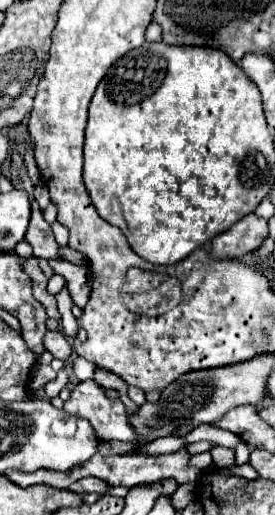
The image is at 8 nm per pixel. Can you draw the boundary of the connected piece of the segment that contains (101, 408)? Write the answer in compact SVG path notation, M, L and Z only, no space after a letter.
M93 380L75 386L71 398L65 402L65 412L87 418L99 440L135 440L123 402L107 398L103 388Z

